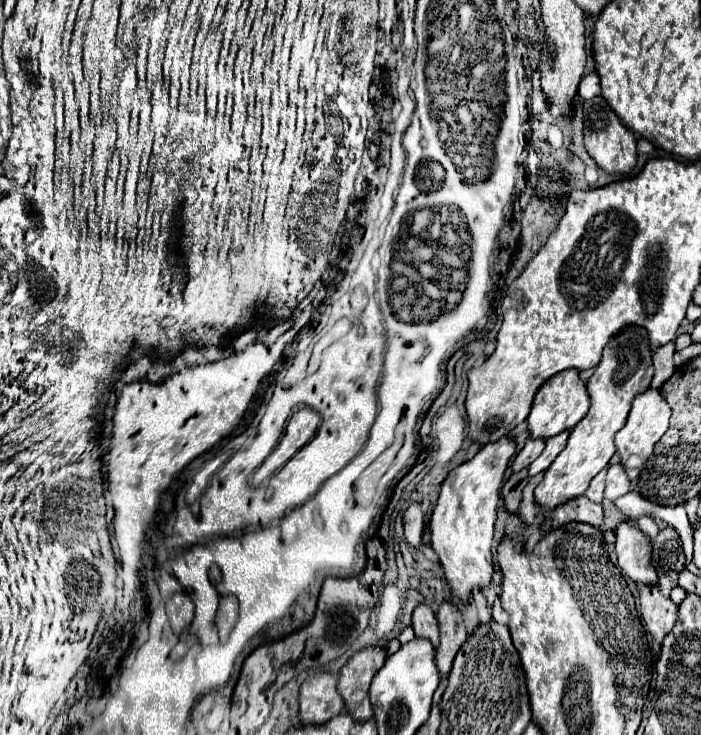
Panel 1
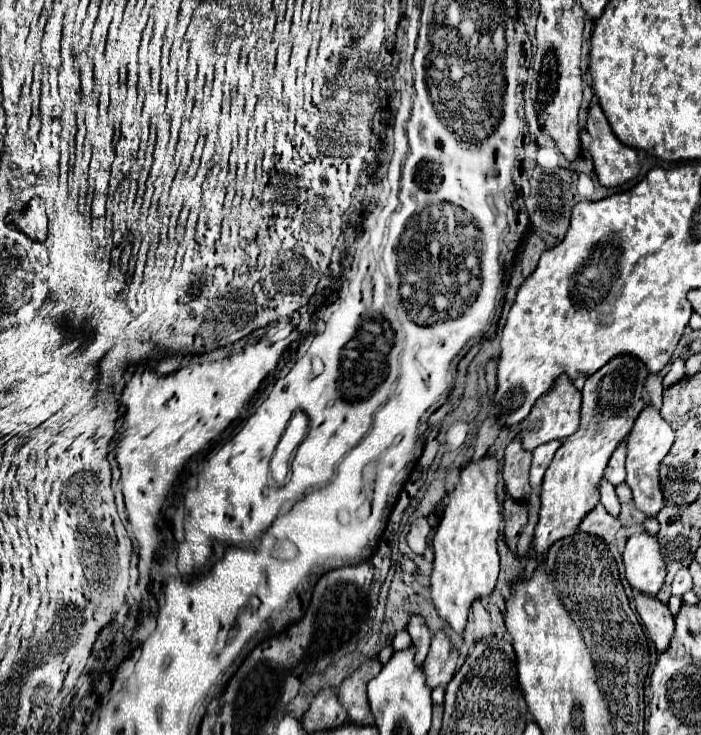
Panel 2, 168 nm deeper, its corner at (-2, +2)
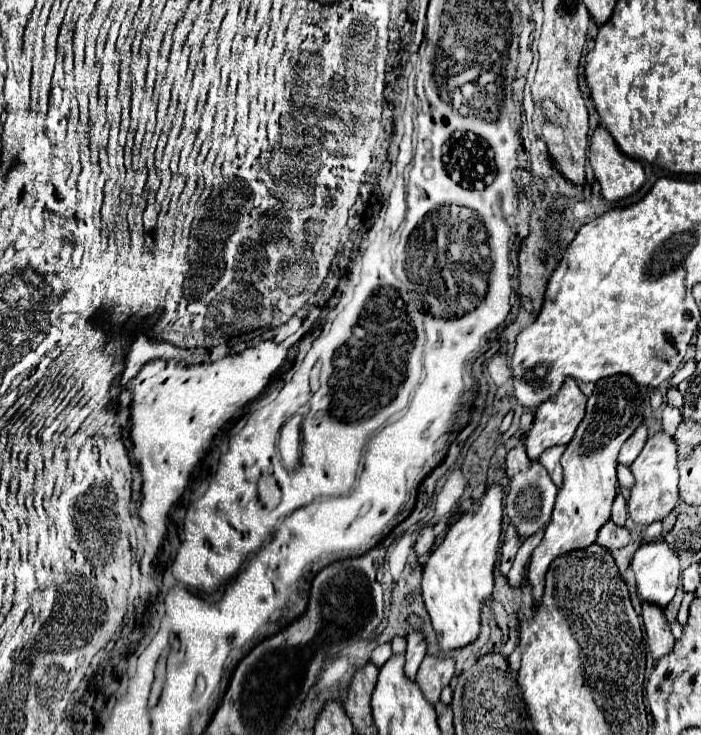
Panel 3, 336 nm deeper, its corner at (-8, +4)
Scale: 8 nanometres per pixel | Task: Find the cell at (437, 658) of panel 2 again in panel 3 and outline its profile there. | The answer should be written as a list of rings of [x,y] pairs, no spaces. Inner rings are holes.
[[[426,656],[418,668],[416,684],[422,690],[424,698],[430,704],[436,704],[440,700],[442,688],[450,684],[452,674],[454,674],[454,660],[440,660],[436,656]]]

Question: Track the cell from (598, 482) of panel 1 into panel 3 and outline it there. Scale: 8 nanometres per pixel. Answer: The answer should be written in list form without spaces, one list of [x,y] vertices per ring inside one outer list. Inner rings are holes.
[[[618,494],[612,504],[612,522],[616,526],[624,526],[626,522],[626,498],[622,494]]]

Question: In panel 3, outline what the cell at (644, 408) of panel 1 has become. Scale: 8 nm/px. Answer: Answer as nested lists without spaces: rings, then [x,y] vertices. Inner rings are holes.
[[[658,432],[658,434],[648,438],[644,450],[640,452],[640,456],[630,466],[636,482],[630,488],[630,496],[628,496],[626,508],[628,508],[628,516],[636,524],[652,524],[656,520],[662,520],[680,502],[680,498],[678,498],[678,468],[676,468],[676,460],[678,458],[676,458],[676,442],[674,442],[674,438],[666,436],[664,432]]]

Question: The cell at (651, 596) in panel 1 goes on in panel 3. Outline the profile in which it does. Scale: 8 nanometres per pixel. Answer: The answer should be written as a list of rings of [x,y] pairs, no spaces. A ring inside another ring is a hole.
[[[644,602],[642,604],[642,618],[646,626],[646,642],[648,650],[654,660],[666,656],[674,648],[674,636],[670,632],[670,624],[662,612],[662,608]]]

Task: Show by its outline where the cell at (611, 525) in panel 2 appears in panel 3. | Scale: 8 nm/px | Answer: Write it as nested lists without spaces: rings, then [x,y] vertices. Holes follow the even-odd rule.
[[[606,522],[598,534],[598,544],[604,546],[606,550],[616,550],[624,548],[630,542],[630,532],[626,528],[616,528],[614,522]]]

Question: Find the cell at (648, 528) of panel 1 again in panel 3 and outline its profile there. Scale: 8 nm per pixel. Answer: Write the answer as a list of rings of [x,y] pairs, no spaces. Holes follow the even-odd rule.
[[[652,522],[650,526],[644,528],[644,534],[642,534],[642,542],[656,542],[656,540],[662,540],[662,524],[660,522]]]

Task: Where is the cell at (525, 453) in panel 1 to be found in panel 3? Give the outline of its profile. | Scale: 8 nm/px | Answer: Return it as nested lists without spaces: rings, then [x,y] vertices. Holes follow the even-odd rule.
[[[518,444],[516,448],[512,448],[508,452],[508,456],[506,456],[506,474],[508,474],[508,494],[504,498],[504,512],[510,520],[510,524],[520,534],[520,538],[526,540],[526,538],[534,536],[542,526],[548,524],[558,488],[550,480],[544,466],[526,456],[526,450],[524,450],[522,444]]]

